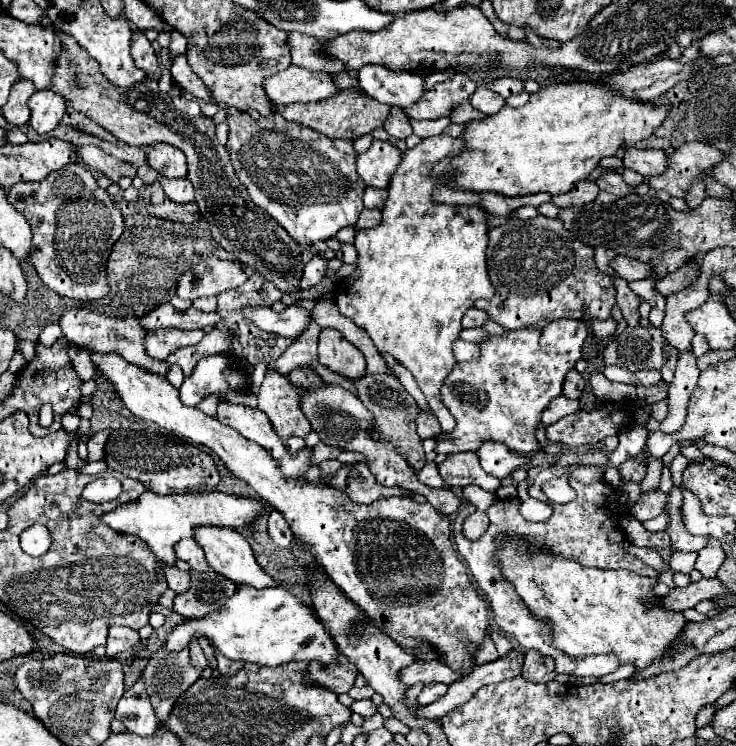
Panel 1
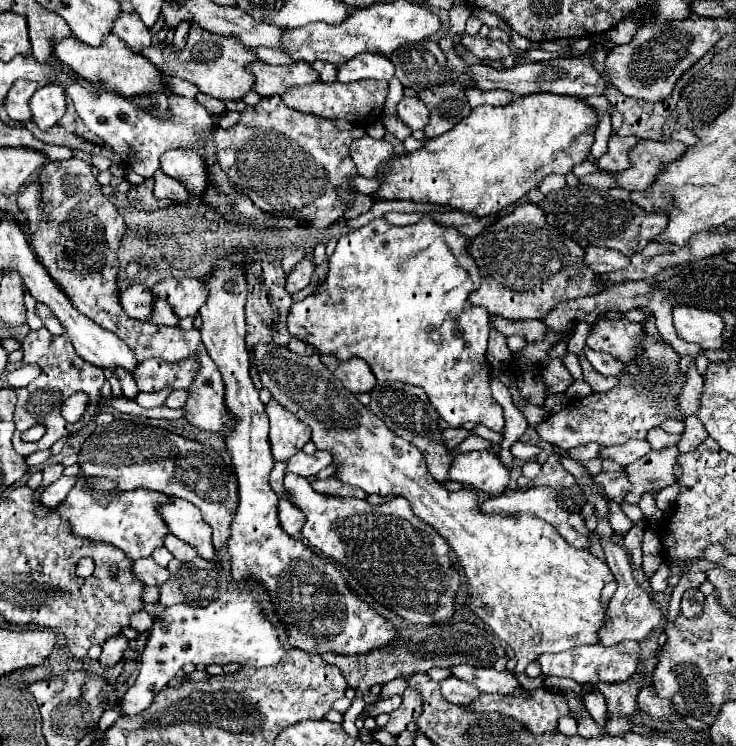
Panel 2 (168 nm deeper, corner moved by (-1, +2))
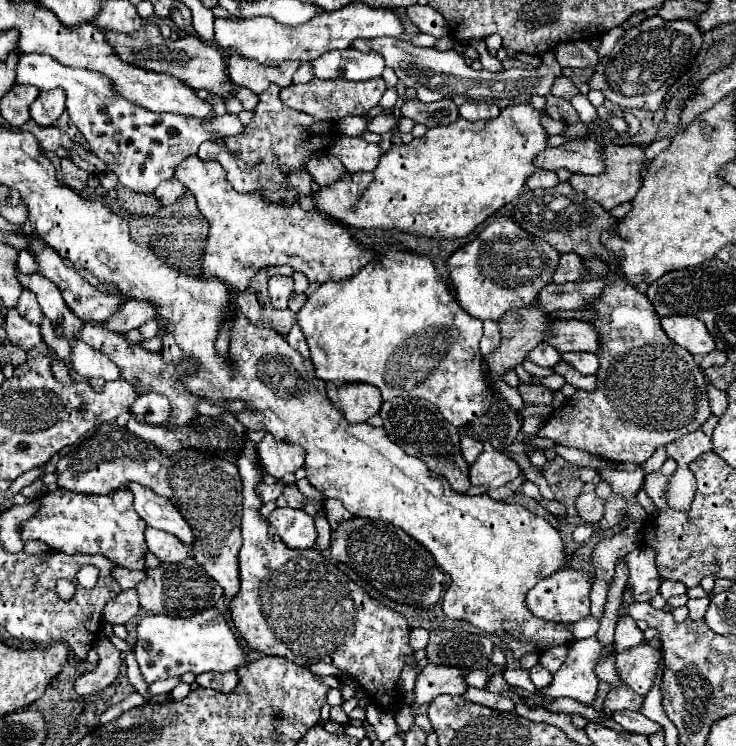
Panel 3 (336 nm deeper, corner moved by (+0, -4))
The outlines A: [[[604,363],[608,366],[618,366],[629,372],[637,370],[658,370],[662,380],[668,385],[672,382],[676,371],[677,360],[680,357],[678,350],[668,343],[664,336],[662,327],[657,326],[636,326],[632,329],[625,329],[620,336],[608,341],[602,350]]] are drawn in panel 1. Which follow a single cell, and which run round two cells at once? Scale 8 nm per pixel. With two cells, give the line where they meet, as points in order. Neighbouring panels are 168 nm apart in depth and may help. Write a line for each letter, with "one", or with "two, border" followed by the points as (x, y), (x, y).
A: two, border (670, 344), (665, 349), (669, 357), (660, 370)

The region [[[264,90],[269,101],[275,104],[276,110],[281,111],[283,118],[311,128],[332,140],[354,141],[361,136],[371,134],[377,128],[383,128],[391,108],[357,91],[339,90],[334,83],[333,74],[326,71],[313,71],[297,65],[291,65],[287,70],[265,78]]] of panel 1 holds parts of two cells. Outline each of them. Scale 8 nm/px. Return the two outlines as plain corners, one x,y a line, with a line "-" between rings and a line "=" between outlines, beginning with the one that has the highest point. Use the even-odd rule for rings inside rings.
291,65
264,80
264,90
276,110
288,104
320,102
338,94
333,74
=
350,89
339,90
338,94
320,102
308,104
288,104
281,107
281,116
290,122
311,128
332,140
349,139
354,141
361,136
371,134
377,128
383,128
390,114
391,106
377,102
375,98
361,95

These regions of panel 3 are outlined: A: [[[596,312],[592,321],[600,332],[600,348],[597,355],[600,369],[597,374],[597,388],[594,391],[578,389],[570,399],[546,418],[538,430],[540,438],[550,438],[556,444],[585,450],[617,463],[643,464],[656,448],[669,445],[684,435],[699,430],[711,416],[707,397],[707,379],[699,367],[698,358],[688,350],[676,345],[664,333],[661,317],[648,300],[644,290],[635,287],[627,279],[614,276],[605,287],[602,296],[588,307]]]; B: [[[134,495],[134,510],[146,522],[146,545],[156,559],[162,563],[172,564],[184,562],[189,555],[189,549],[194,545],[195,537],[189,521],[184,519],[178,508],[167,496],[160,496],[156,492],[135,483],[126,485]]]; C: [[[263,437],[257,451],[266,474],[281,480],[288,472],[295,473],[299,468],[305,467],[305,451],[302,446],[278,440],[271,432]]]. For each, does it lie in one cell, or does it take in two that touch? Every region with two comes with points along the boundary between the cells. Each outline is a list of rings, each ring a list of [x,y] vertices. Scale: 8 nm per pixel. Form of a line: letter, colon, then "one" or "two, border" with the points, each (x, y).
A: one
B: two, border (147, 527), (156, 527), (172, 533), (188, 549)
C: one

